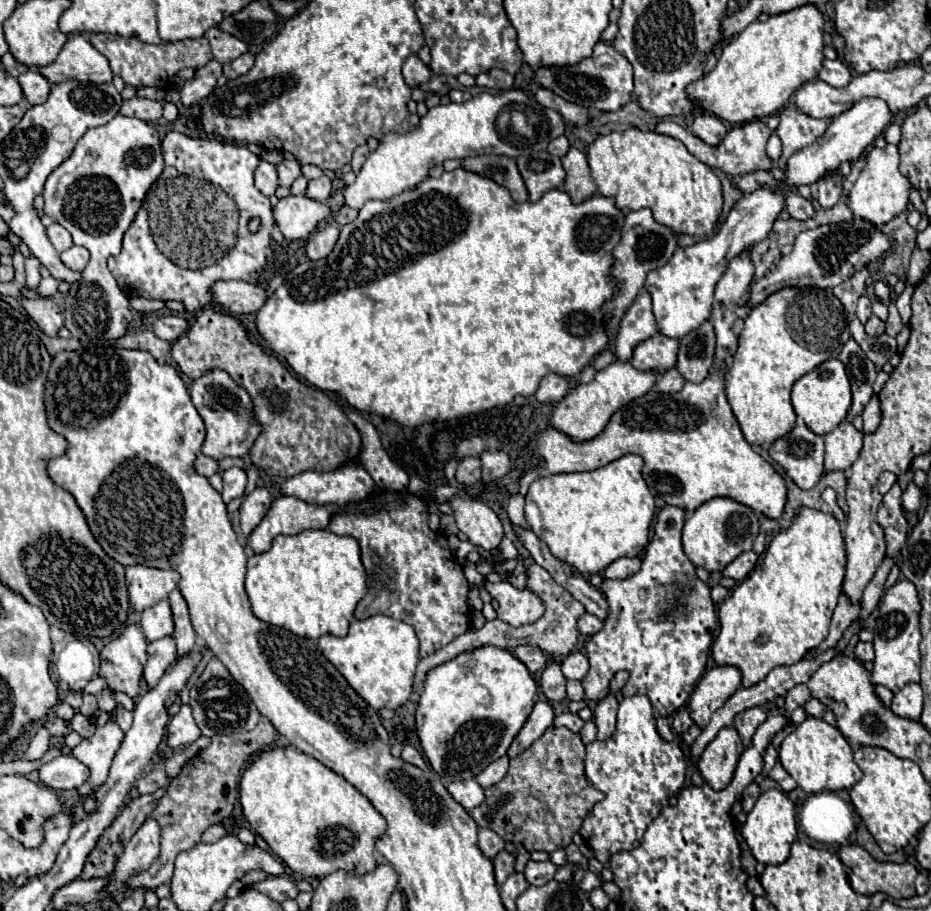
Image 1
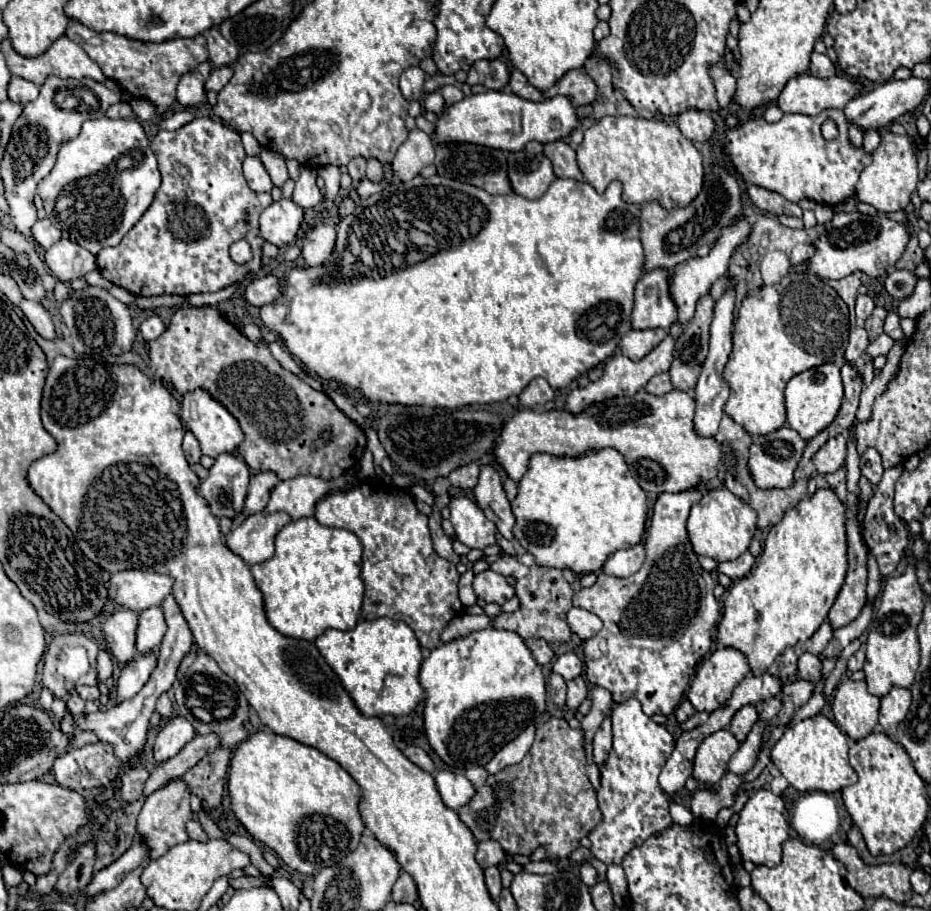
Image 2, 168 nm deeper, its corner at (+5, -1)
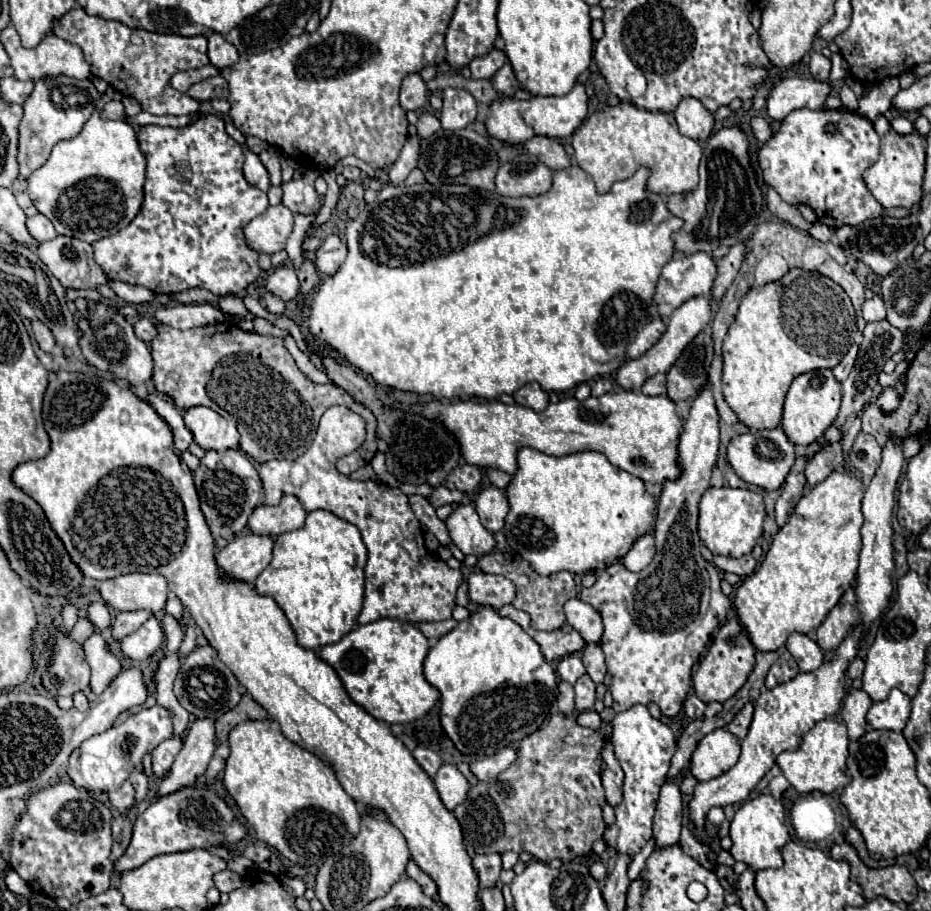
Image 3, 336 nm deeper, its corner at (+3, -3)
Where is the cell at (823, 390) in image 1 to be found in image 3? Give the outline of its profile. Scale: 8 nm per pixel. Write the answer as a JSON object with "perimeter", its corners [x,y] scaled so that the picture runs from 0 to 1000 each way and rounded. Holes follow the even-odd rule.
{"perimeter":[[[893,406],[865,408],[865,411],[856,413],[845,430],[841,461],[839,461],[845,481],[858,490],[871,487],[897,463],[899,452],[901,452],[901,443],[903,443],[903,422],[897,417]]]}

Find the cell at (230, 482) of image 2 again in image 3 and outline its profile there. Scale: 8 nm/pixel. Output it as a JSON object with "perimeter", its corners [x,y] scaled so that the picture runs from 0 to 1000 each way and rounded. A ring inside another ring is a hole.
{"perimeter":[[[224,494],[222,501],[216,505],[216,512],[209,516],[209,533],[216,547],[216,560],[222,569],[229,588],[248,591],[257,586],[265,577],[270,562],[278,553],[282,553],[280,525],[270,505],[257,494]]]}

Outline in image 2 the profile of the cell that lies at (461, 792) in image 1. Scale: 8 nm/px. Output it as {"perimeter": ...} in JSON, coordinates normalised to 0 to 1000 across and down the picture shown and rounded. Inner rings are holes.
{"perimeter":[[[482,845],[469,847],[467,850],[467,861],[469,861],[469,867],[472,867],[478,885],[484,887],[484,889],[493,889],[510,872],[508,861],[499,852],[482,847]]]}

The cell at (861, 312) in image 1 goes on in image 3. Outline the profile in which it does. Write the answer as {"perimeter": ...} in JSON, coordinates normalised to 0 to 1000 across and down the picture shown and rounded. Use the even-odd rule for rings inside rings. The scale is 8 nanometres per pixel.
{"perimeter":[[[938,325],[933,329],[929,329],[927,334],[927,349],[931,353],[940,353],[940,351],[948,351],[951,349],[951,334],[946,329],[946,325]]]}

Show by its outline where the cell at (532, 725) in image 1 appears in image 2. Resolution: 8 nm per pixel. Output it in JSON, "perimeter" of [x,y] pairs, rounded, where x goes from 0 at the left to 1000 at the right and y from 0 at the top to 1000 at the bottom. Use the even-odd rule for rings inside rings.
{"perimeter":[[[568,797],[568,799],[562,801],[553,812],[549,812],[545,819],[540,819],[540,823],[536,823],[536,825],[521,839],[521,845],[523,845],[525,850],[534,850],[536,845],[560,836],[560,834],[564,832],[566,823],[568,823],[570,817],[573,817],[573,810],[575,810],[575,797]]]}

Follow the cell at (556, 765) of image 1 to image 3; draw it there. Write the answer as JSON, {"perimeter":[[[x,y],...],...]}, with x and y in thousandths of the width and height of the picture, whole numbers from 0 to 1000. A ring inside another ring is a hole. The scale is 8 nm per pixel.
{"perimeter":[[[605,784],[592,786],[590,793],[583,795],[577,804],[560,812],[553,839],[549,839],[534,854],[506,863],[502,878],[487,889],[497,909],[497,918],[502,918],[508,933],[512,937],[540,937],[545,933],[557,937],[566,935],[581,946],[609,946],[633,937],[637,924],[643,922],[650,913],[650,902],[646,894],[646,885],[650,880],[646,859],[647,834],[643,830],[646,817],[648,808],[641,801],[624,799],[618,790]]]}

